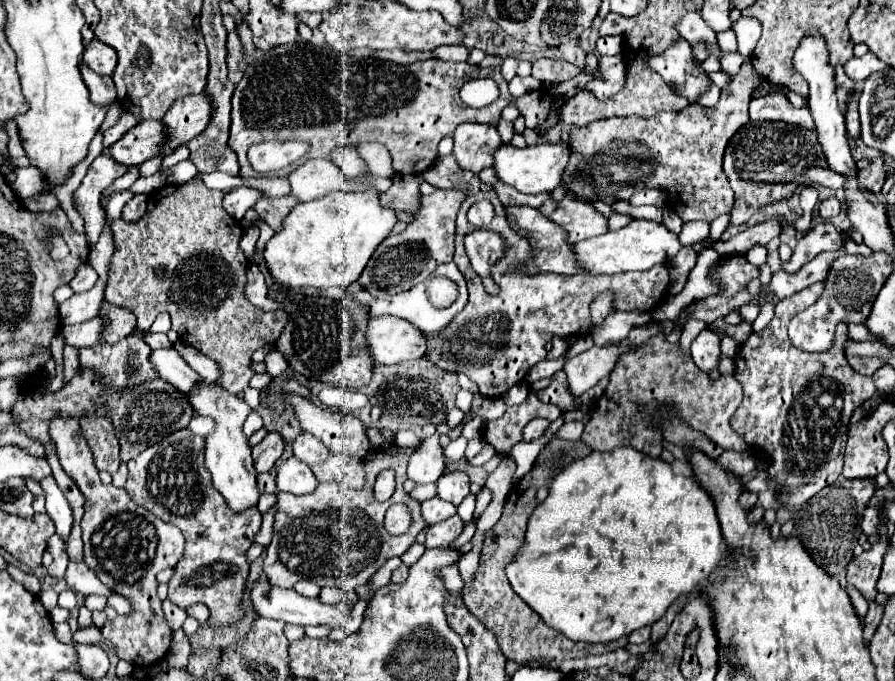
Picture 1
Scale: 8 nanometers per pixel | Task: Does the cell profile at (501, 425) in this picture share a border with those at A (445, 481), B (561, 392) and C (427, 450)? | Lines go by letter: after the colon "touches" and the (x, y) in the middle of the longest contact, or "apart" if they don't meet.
A: apart
B: touches (548, 403)
C: apart

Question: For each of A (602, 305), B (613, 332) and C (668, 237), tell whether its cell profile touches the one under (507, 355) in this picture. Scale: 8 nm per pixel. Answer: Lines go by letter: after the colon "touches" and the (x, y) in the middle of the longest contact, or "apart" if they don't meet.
A: touches (595, 299)
B: touches (632, 311)
C: touches (625, 271)

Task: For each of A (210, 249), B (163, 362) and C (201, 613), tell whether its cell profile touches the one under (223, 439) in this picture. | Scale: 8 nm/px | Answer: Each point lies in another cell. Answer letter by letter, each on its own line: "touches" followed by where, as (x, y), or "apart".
A: touches (225, 389)
B: touches (195, 387)
C: apart

